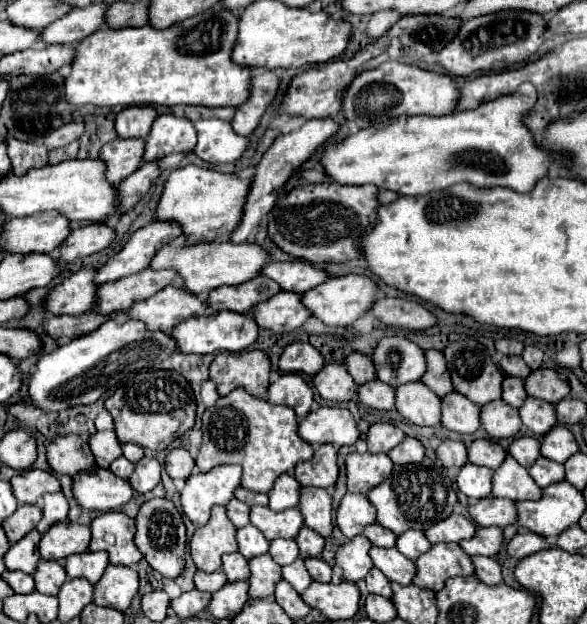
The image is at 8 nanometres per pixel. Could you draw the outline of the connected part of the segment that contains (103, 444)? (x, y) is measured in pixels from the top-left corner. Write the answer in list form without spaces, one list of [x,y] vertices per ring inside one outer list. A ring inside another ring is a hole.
[[[98,431],[94,437],[90,437],[90,449],[98,467],[102,469],[108,469],[110,463],[122,455],[122,445],[114,431]]]

